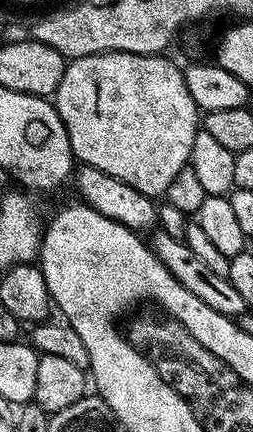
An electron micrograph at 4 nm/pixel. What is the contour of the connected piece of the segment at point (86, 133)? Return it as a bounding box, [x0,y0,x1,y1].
[52,53,200,199]

